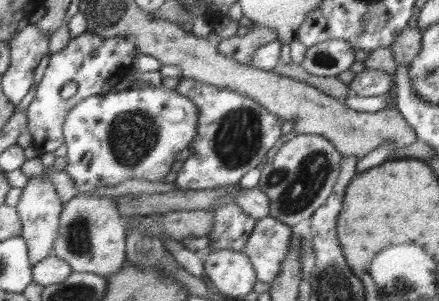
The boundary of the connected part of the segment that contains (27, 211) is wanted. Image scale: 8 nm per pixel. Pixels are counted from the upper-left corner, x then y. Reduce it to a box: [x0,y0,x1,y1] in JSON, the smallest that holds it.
[16,176,63,267]

